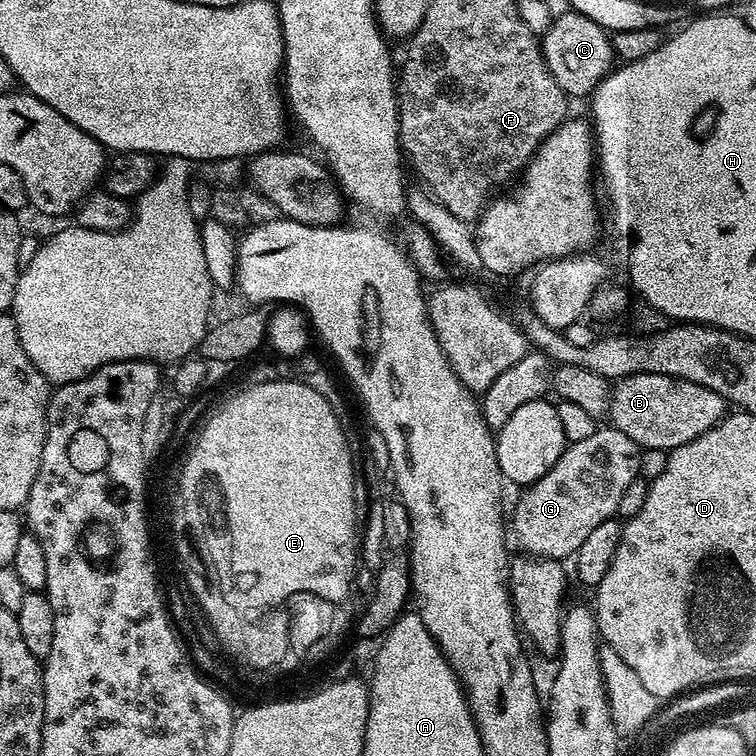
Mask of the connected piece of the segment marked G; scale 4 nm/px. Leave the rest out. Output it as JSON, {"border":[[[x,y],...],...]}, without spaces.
{"border":[[[597,427],[590,438],[574,442],[565,447],[563,454],[554,462],[551,470],[533,484],[527,485],[516,504],[516,513],[511,513],[510,524],[516,527],[516,540],[524,547],[523,551],[533,558],[558,560],[561,562],[575,557],[578,546],[586,542],[587,536],[602,526],[602,522],[613,519],[618,513],[618,502],[630,482],[640,476],[640,453],[642,449],[616,427]]]}

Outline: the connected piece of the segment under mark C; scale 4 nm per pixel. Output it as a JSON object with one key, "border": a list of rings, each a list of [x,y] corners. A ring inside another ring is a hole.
{"border":[[[564,10],[564,13],[553,19],[550,30],[542,37],[544,61],[552,77],[562,86],[564,95],[591,97],[598,85],[607,78],[617,63],[618,57],[612,48],[612,38],[608,29],[598,26],[581,12]]]}

